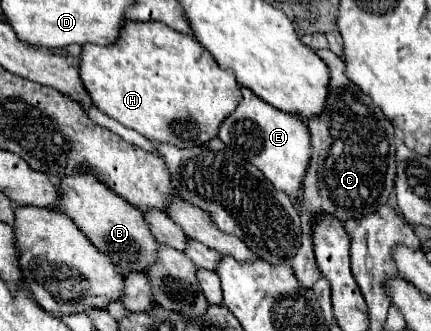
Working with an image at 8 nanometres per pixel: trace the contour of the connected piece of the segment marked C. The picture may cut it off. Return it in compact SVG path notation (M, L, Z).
M338 58L338 64L328 64L328 68L332 78L328 104L320 118L312 118L306 124L312 136L312 164L306 174L304 202L300 208L302 246L292 258L294 274L304 286L312 286L320 276L312 248L312 226L318 220L314 216L330 214L340 222L346 222L356 216L372 214L388 202L396 170L396 136L388 118L370 100L370 96L348 80L342 58Z

